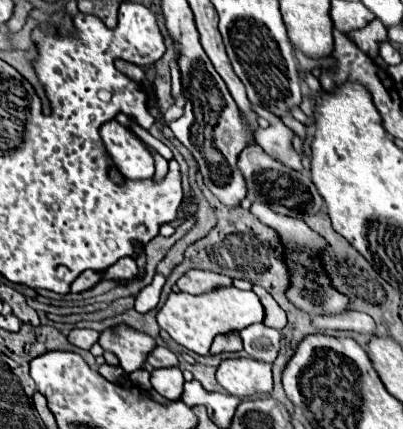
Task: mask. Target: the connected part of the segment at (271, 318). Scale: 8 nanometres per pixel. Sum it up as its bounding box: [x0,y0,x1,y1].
[253,287,287,329]

